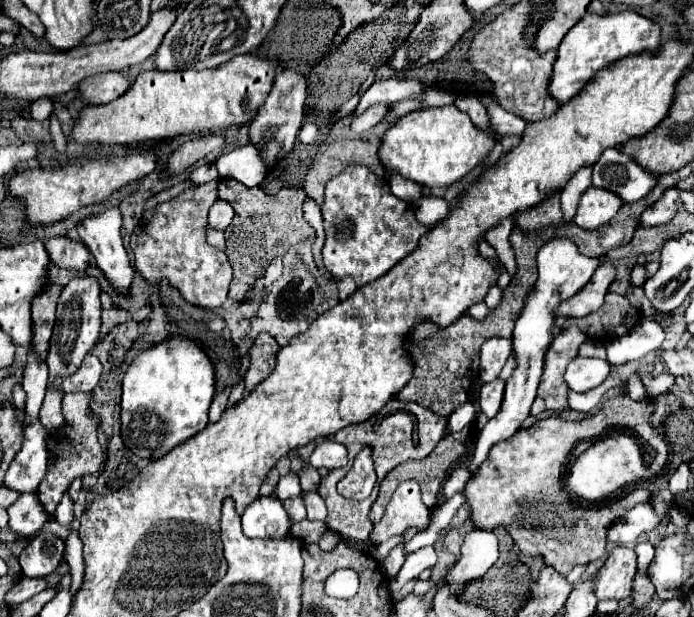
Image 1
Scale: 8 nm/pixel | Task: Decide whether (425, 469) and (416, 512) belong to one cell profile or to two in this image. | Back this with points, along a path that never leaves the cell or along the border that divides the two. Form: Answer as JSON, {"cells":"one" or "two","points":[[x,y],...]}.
{"cells":"two","points":[[373,524],[379,523],[393,493],[406,480],[419,482],[423,501],[430,508]]}

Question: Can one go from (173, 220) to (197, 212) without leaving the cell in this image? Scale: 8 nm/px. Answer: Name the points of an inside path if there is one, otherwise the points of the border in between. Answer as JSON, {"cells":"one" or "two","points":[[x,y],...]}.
{"cells":"one","points":[[186,220]]}

